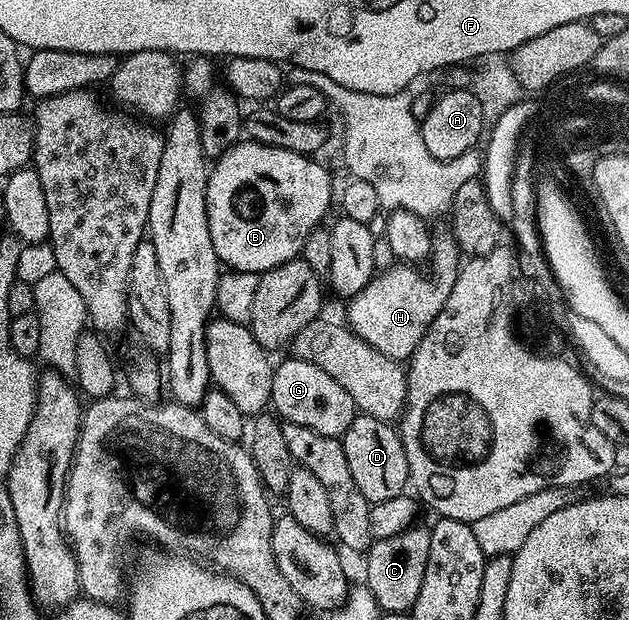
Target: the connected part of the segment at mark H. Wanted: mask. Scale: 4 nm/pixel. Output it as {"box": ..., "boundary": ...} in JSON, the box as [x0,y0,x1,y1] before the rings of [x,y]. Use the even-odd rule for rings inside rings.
{"box":[345,232,460,363],"boundary":[[[435,232],[428,258],[430,277],[421,277],[410,263],[395,263],[381,271],[354,297],[349,298],[345,320],[364,343],[376,347],[380,355],[388,355],[402,363],[412,356],[424,339],[430,325],[446,306],[452,283],[456,283],[460,268],[460,250],[449,232]]]}

